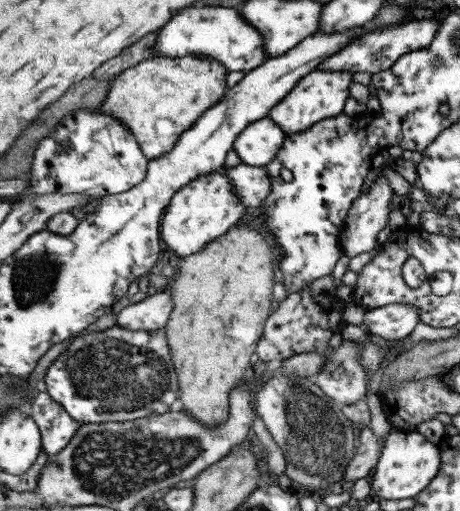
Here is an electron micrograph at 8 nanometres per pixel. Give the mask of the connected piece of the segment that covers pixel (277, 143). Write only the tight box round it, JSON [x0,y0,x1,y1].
[233,116,287,166]

